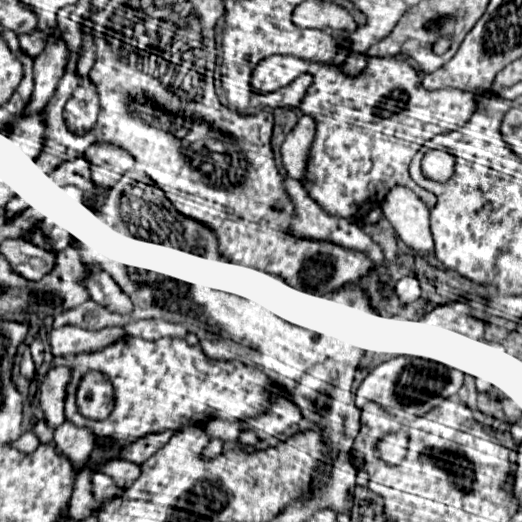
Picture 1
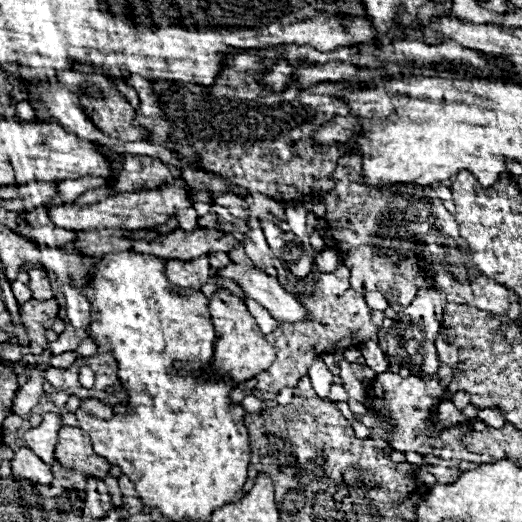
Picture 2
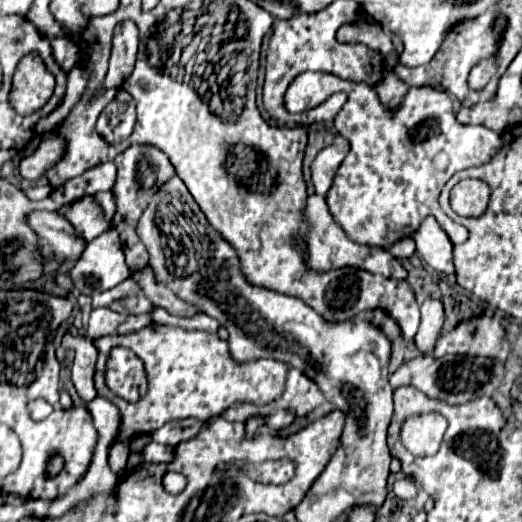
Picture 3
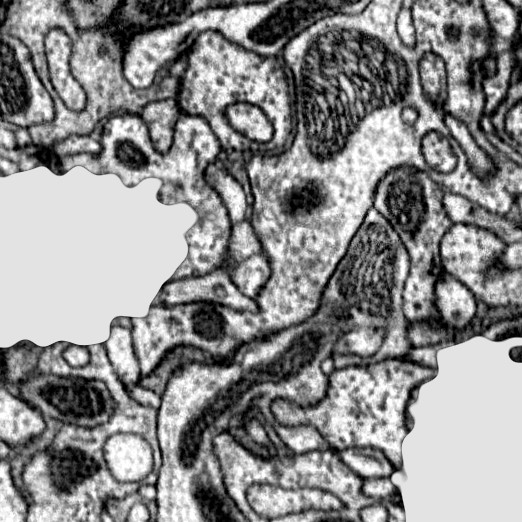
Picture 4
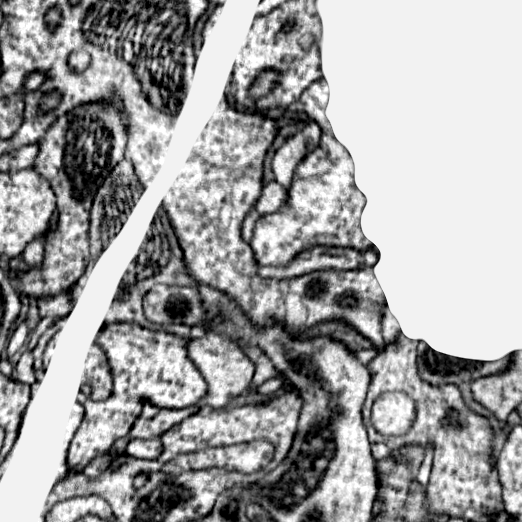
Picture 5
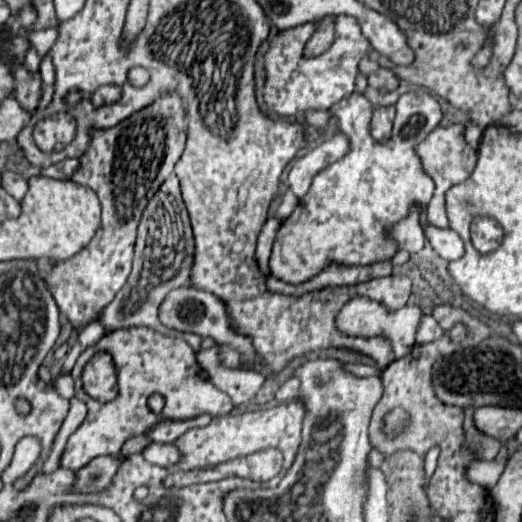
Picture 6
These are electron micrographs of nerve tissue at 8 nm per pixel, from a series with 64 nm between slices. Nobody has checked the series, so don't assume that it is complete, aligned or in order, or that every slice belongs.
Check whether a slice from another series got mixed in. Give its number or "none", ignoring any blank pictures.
2

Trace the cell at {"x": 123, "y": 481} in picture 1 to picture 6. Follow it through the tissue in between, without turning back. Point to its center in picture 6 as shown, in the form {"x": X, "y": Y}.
{"x": 165, "y": 456}

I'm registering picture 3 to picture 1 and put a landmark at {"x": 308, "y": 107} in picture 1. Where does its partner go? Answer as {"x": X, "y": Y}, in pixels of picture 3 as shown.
{"x": 344, "y": 126}

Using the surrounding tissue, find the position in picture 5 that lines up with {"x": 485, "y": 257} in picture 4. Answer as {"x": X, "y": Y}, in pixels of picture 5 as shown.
{"x": 7, "y": 208}

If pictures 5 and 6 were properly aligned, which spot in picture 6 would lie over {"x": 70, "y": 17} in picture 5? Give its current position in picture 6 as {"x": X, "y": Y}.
{"x": 130, "y": 35}

